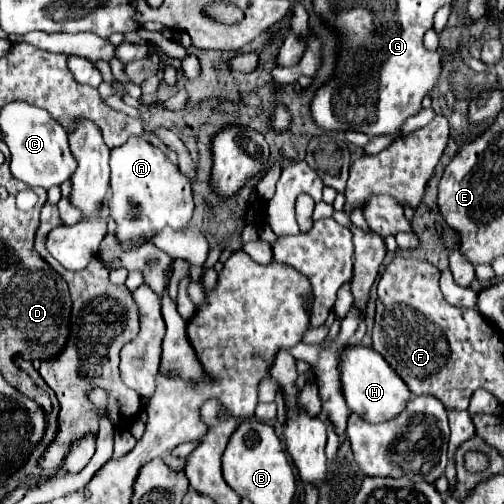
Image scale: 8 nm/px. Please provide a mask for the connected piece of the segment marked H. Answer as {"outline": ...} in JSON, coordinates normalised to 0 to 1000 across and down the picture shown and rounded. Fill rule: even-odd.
{"outline":[[[694,683],[675,698],[675,758],[690,810],[730,837],[762,837],[782,829],[794,813],[802,813],[802,798],[813,790],[810,766],[770,726],[770,718],[754,710],[742,690],[718,683]]]}

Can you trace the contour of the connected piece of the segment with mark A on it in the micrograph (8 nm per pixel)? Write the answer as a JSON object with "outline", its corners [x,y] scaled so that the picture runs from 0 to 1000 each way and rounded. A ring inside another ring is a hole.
{"outline":[[[258,274],[246,290],[222,298],[218,310],[218,381],[214,417],[230,440],[234,484],[270,484],[310,468],[325,452],[365,456],[381,433],[385,397],[373,353],[325,310],[325,302],[302,290],[290,274]]]}

